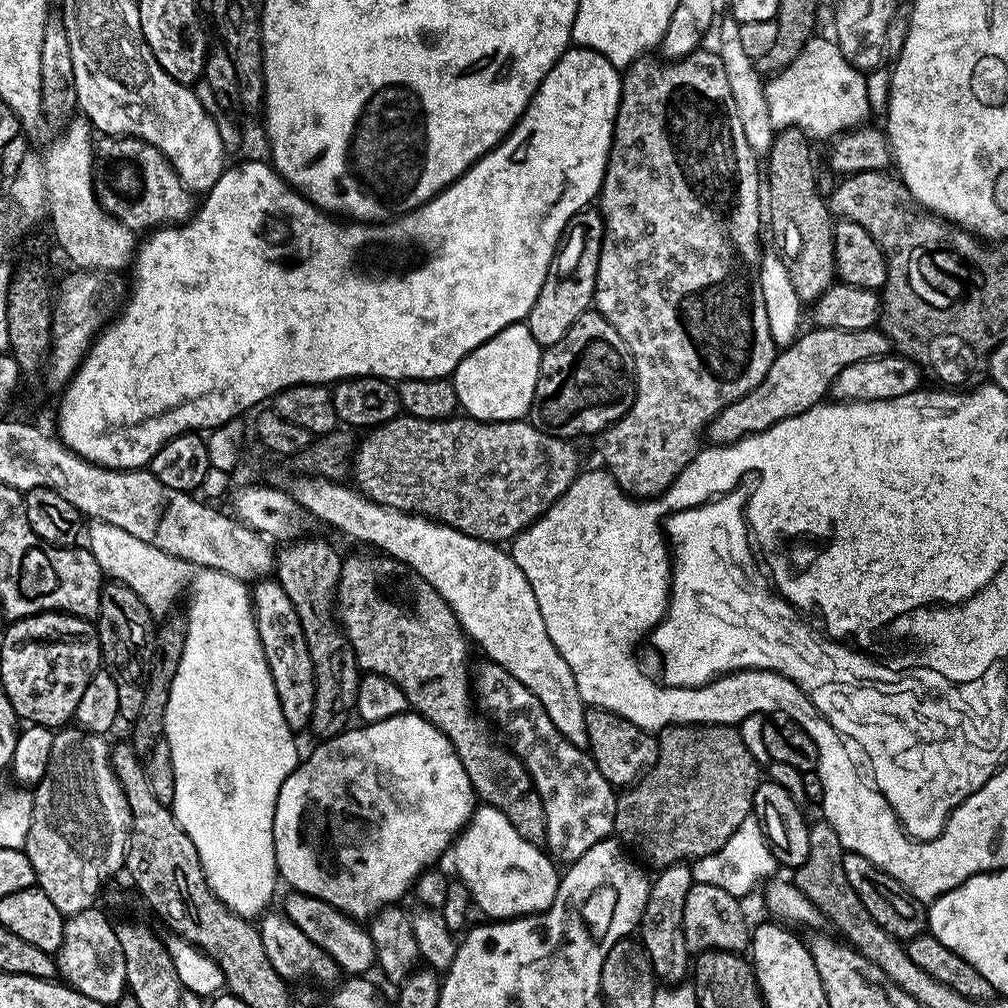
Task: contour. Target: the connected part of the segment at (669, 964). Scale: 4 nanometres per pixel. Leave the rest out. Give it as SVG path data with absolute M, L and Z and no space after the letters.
M681 862L660 870L656 877L648 890L644 913L638 925L638 939L648 952L657 981L675 986L690 972L690 953L682 930L682 910L686 906L686 894L690 894L694 883L692 869Z

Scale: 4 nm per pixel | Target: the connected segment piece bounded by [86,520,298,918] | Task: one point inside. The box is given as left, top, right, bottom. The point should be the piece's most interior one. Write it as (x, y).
(231, 748)

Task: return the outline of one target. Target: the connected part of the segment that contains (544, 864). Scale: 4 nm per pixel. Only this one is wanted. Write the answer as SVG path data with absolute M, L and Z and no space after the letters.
M487 806L473 811L463 832L456 837L450 856L456 859L459 883L470 890L473 905L496 922L545 912L554 902L560 885L561 873L556 872L553 857L541 845L526 842L510 826L510 818L502 810Z

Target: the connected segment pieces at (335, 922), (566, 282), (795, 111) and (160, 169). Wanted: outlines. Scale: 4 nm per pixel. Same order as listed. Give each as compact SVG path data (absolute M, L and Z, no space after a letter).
M289 891L288 897L284 900L282 911L285 916L314 942L314 946L322 946L330 958L340 967L344 974L368 974L373 971L376 962L376 951L372 935L363 923L357 922L344 912L339 912L336 908L331 908L325 900L319 900L313 896L308 896L304 892Z
M589 206L570 218L560 238L556 257L548 268L546 282L542 282L542 290L538 290L538 298L526 321L530 334L534 334L541 349L549 348L561 340L566 330L578 322L580 315L593 307L603 237L604 220L595 207Z
M814 34L794 62L765 83L764 90L773 129L798 128L816 142L861 127L872 112L865 73L845 58L835 39L820 35Z
M104 136L101 141L94 148L96 197L119 224L140 234L161 226L175 226L193 215L193 193L185 188L172 163L157 148L133 136Z

